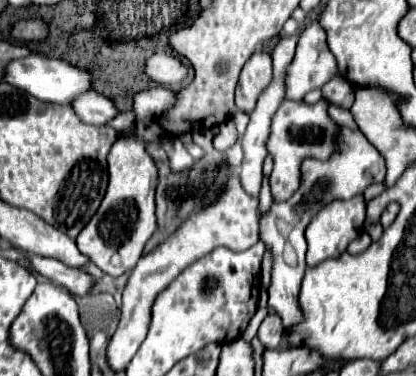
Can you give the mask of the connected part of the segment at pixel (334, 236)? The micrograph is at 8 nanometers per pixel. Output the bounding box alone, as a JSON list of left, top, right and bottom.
[305,194,365,266]

